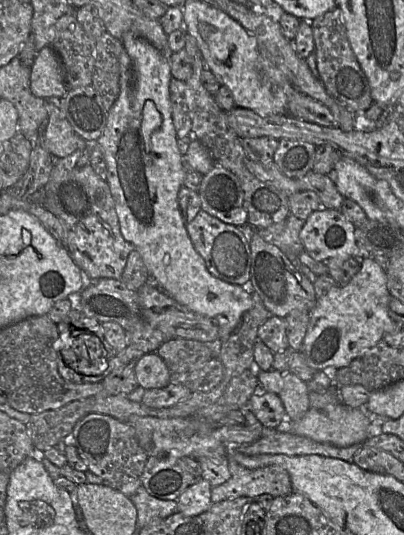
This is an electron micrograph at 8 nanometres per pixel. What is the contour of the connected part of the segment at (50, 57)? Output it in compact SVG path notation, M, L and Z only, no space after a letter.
M51 46L37 52L31 66L30 90L36 97L56 101L67 92L62 64Z

